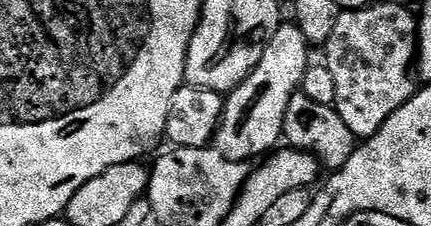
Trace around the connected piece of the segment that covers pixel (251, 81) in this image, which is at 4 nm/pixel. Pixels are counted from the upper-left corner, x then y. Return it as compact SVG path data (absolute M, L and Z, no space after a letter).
M294 23L280 24L265 47L265 55L261 55L261 63L257 63L255 70L226 98L223 118L215 133L214 148L229 159L250 162L251 157L262 158L280 144L289 99L300 92L309 64L307 52L309 46L299 28Z

